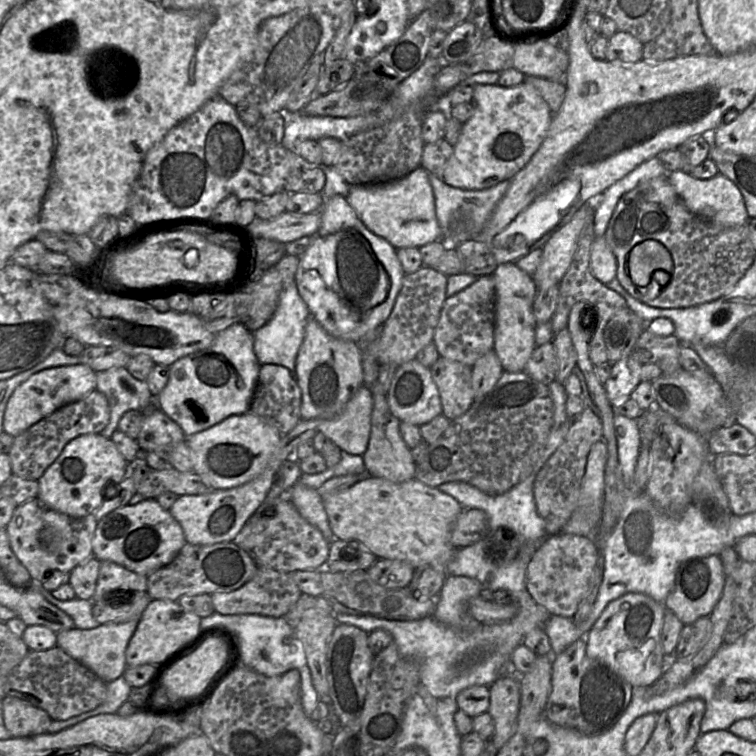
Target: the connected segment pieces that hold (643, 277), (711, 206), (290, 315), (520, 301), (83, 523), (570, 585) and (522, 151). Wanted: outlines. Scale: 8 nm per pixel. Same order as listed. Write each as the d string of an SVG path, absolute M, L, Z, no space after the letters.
M656 240L634 246L629 254L628 273L635 286L649 286L656 271L673 273L673 260L668 249Z
M684 170L667 172L666 176L680 199L693 214L724 227L741 226L748 222L749 215L744 198L738 187L726 176L718 173L710 179L698 179Z
M292 282L280 293L277 308L271 319L254 332L254 352L259 363L286 367L297 381L296 358L305 337L309 317L309 308L299 294L296 282Z
M514 262L498 265L492 276L495 282L493 349L504 371L512 373L522 372L536 348L535 329L537 321L533 313L533 303L538 289L534 278L521 270Z
M36 497L17 506L6 530L13 552L28 569L33 581L41 585L45 580L47 571L60 570L71 572L76 566L93 556L92 542L97 523L94 513L83 517L69 516L50 508Z
M563 532L547 536L528 564L526 588L534 601L550 615L572 618L589 589L598 561L599 548L595 540Z
M525 82L512 87L498 84L471 87L474 114L463 124L441 179L452 187L483 190L512 179L528 164L544 140L553 114L538 91Z

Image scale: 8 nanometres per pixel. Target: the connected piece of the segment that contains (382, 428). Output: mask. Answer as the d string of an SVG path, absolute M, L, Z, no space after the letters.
M384 394L372 395L373 411L371 414L370 438L367 450L362 455L367 474L394 483L415 479L416 463L412 458L411 449L400 434L400 420L392 414L387 397Z

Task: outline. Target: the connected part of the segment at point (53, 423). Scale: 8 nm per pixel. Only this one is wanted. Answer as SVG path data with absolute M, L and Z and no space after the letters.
M94 389L84 398L54 411L14 438L9 452L12 473L24 479L39 480L71 440L84 434L100 433L109 421L107 398Z

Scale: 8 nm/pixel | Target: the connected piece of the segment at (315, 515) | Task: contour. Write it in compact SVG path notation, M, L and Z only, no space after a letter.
M298 480L292 488L291 501L300 515L321 531L326 541L331 543L335 539L322 497L316 489Z

